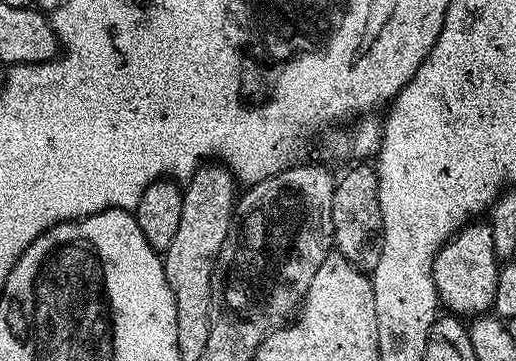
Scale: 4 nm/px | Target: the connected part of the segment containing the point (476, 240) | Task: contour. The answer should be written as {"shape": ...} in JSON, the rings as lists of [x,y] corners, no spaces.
{"shape":[[[478,220],[458,231],[439,248],[432,264],[432,280],[439,303],[454,316],[481,316],[493,307],[500,259],[492,248],[492,228]]]}

